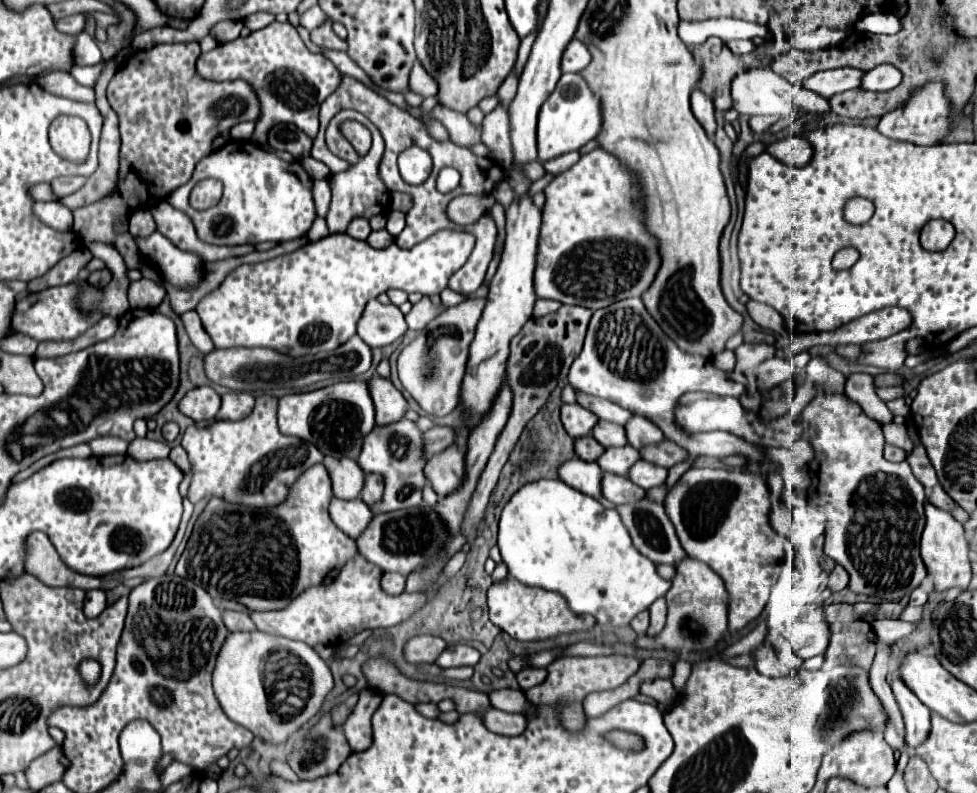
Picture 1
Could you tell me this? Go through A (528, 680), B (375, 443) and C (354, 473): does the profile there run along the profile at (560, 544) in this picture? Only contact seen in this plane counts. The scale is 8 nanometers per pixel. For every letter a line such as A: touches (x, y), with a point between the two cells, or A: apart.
A: apart
B: apart
C: apart

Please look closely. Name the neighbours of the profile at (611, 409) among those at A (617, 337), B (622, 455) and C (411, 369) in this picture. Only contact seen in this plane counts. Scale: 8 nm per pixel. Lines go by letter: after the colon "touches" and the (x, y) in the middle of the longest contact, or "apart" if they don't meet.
A: touches (605, 399)
B: apart
C: apart

